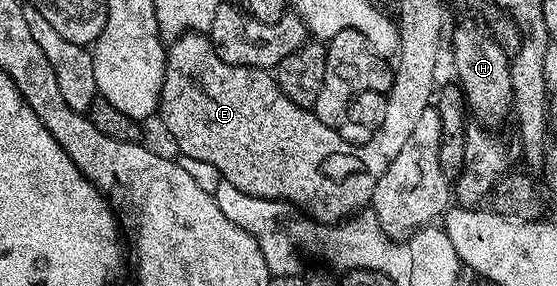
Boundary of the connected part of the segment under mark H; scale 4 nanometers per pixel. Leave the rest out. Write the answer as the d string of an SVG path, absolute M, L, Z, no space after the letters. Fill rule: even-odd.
M471 18L462 19L451 38L453 64L458 76L466 107L472 114L481 118L489 126L501 123L512 113L513 87L511 86L510 57L495 42L492 33L478 21Z

